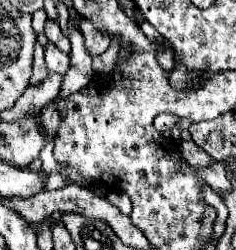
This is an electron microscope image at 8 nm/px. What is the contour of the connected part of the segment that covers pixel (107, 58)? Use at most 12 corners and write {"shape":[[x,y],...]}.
{"shape":[[113,38],[107,51],[92,59],[92,70],[108,75],[117,62],[119,38]]}

